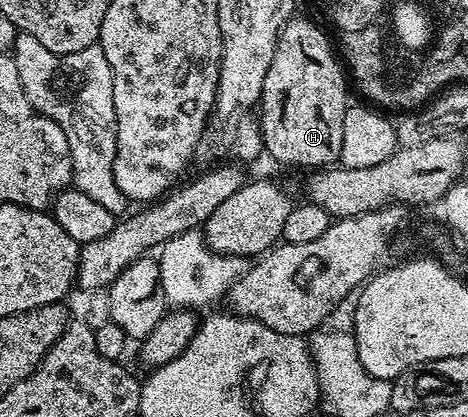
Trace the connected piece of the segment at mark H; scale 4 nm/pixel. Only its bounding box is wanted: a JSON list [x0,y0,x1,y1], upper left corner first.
[259,16,350,168]

